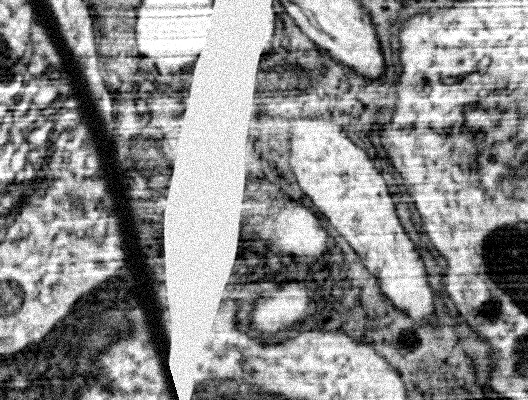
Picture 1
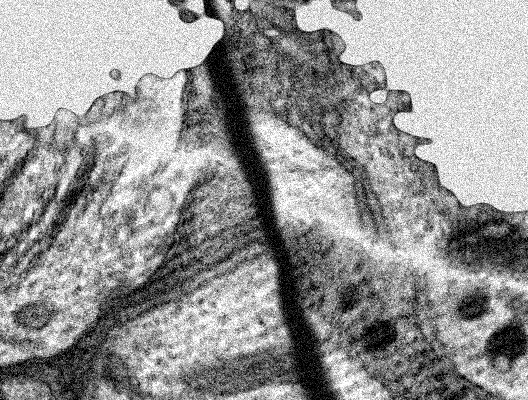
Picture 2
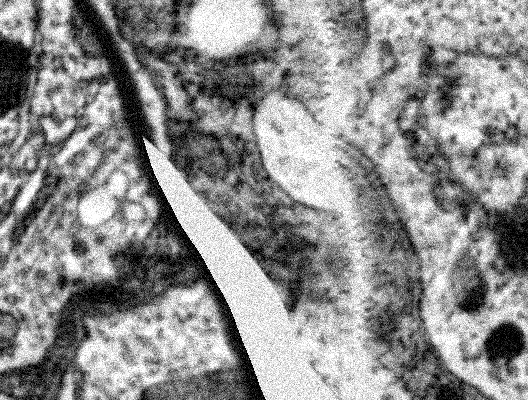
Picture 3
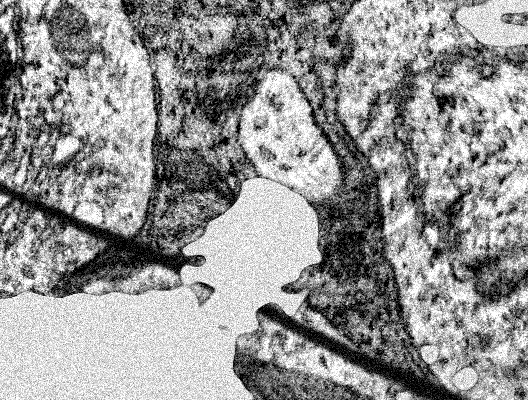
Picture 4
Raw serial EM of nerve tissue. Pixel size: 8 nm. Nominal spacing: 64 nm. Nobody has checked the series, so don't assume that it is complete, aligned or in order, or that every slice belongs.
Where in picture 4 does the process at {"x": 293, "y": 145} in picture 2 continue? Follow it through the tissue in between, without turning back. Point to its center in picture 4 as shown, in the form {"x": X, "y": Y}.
{"x": 276, "y": 126}

